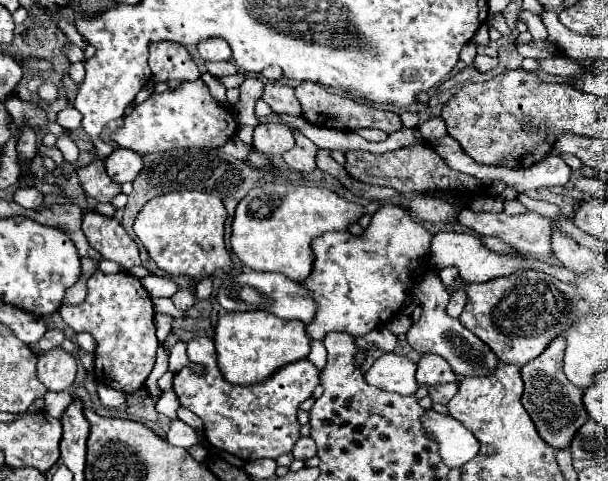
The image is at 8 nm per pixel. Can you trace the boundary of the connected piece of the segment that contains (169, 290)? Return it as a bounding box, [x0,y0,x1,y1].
[141,277,177,298]

